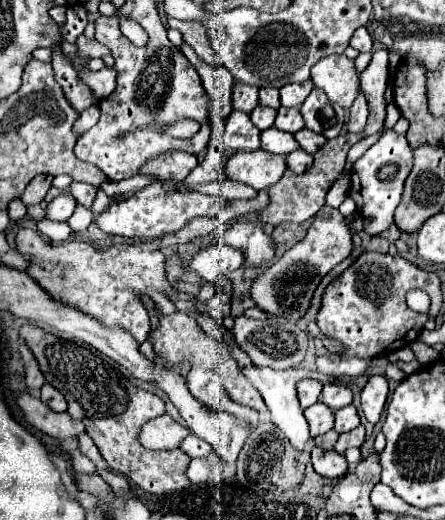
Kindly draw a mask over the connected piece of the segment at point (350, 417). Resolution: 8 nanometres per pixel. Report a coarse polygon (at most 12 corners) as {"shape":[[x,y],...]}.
{"shape":[[353,405],[335,411],[335,431],[351,431],[359,425]]}

